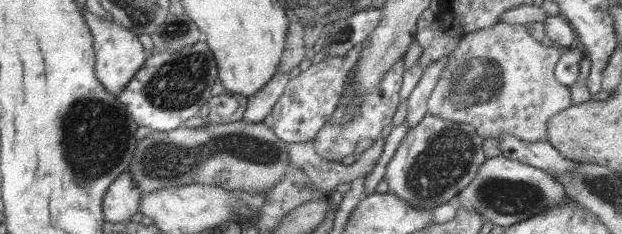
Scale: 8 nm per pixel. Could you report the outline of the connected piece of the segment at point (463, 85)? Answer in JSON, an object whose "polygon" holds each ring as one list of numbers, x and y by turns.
{"polygon":[[497,23,469,33,450,54,427,104,427,113,447,121,468,124,483,139,512,136,530,143,548,139,547,123,553,115,572,106,570,87,556,81,554,72,565,48,553,48,536,41,526,25]]}

